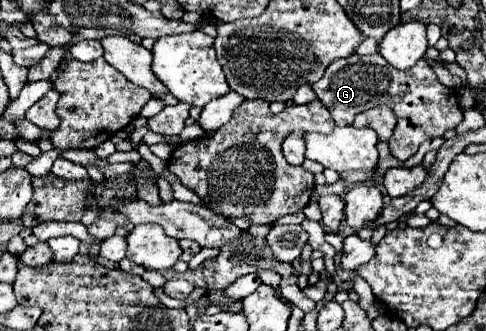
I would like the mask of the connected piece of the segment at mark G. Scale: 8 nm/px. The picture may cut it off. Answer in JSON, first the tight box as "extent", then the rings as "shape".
{"extent":[313,53,463,161],"shape":[[[353,53],[347,59],[333,61],[327,67],[325,75],[317,83],[313,83],[313,91],[329,109],[339,127],[353,123],[353,117],[369,107],[389,107],[397,117],[397,143],[393,143],[395,147],[389,149],[399,161],[407,161],[411,155],[417,153],[423,141],[443,137],[445,131],[455,129],[463,121],[457,93],[439,83],[435,71],[425,59],[417,61],[415,69],[399,71],[391,67],[379,53],[367,57]]]}

